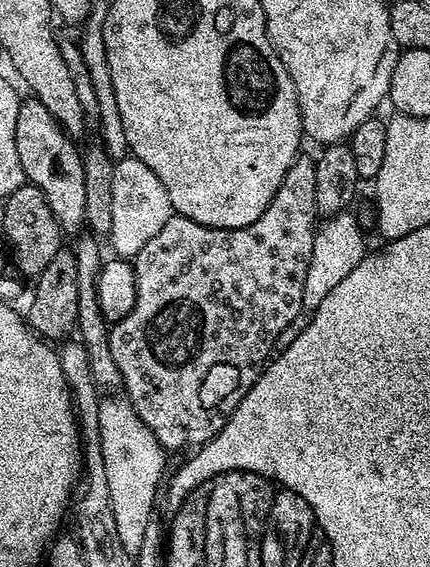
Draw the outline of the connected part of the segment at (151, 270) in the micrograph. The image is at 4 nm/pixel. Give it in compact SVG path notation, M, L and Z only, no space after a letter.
M300 154L289 166L289 170L285 170L285 178L281 186L277 186L277 194L273 194L269 206L261 214L261 218L257 218L257 222L244 228L206 228L189 218L173 214L169 222L165 222L165 226L161 226L161 230L157 230L157 234L153 234L153 238L149 238L149 242L145 242L145 246L141 246L141 250L133 258L137 278L137 302L133 302L133 310L129 310L125 318L116 320L110 325L109 346L113 354L113 362L117 362L117 370L121 370L122 391L137 410L141 422L153 432L164 450L183 448L186 444L202 446L215 437L225 426L225 422L231 416L231 411L239 405L241 398L245 398L245 394L257 382L260 372L263 371L272 355L277 334L281 334L281 330L285 330L285 326L289 326L289 322L293 322L293 318L297 318L297 314L304 311L305 274L307 263L313 254L317 227L316 194L315 160L307 157L306 154Z

